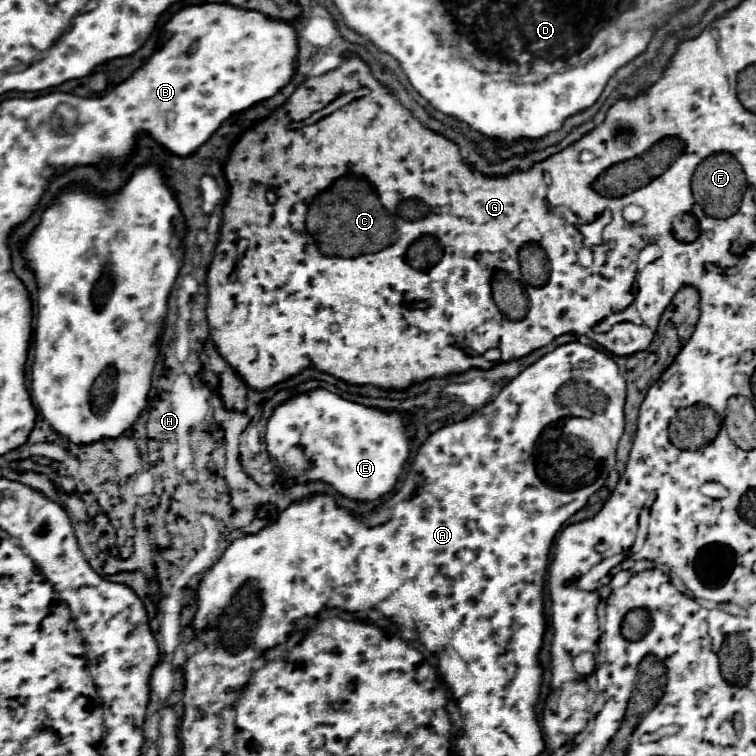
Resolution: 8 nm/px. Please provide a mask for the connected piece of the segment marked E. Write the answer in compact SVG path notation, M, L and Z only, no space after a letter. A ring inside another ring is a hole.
M317 389L279 405L267 423L265 441L275 465L281 465L289 447L301 445L305 449L309 467L303 475L295 475L295 479L321 479L331 483L345 497L371 501L393 489L403 463L409 457L411 435L413 427L407 415L363 407L325 389Z

